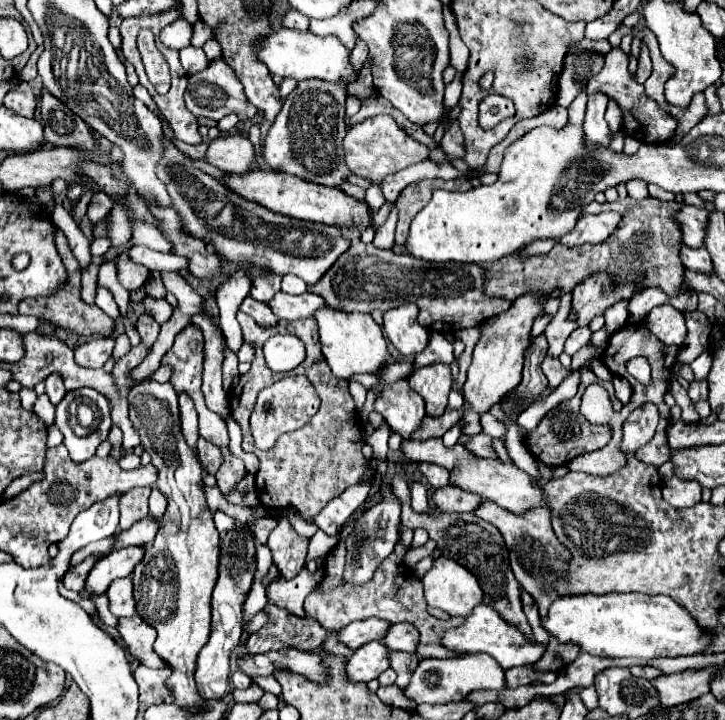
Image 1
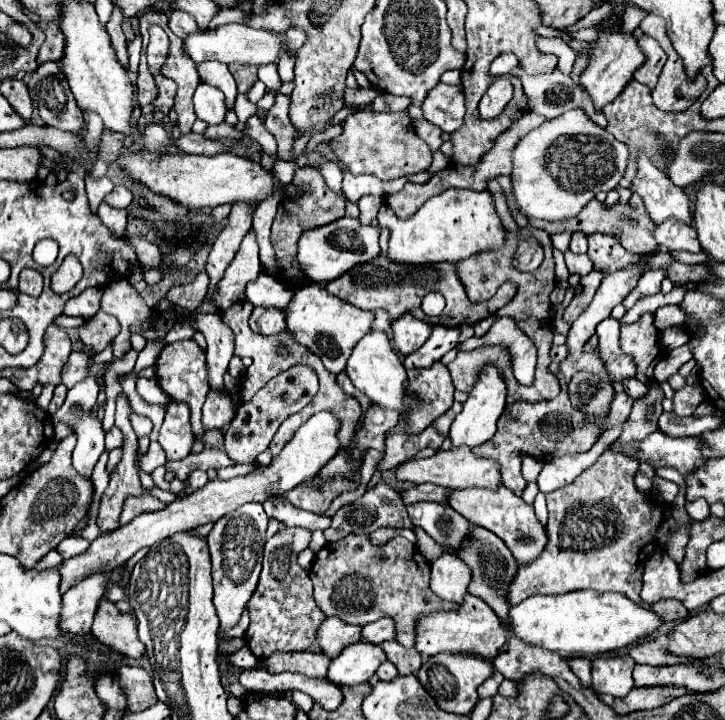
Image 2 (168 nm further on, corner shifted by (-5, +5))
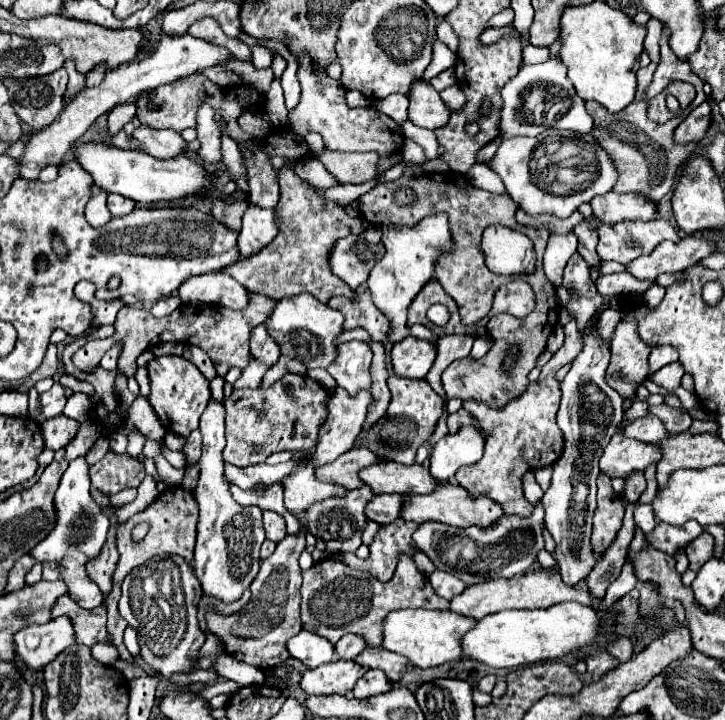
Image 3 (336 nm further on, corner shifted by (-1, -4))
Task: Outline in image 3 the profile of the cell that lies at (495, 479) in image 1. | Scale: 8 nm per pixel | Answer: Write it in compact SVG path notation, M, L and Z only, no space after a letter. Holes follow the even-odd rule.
M374 463L364 467L358 473L360 481L372 489L372 493L420 493L426 495L436 487L436 479L428 475L428 469L422 465L402 465L402 463Z

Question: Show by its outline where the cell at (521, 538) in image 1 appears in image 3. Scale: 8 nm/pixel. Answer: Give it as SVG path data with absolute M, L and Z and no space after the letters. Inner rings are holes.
M440 483L428 495L404 495L404 497L406 499L404 499L402 511L400 511L400 519L404 519L404 521L416 521L416 523L438 521L438 523L446 523L446 525L464 529L470 525L488 527L496 519L500 519L500 515L504 515L504 511L500 511L500 507L496 507L496 503L492 503L492 499L488 499L488 497L472 499L468 495L468 491L464 491L460 485L450 485L450 483Z

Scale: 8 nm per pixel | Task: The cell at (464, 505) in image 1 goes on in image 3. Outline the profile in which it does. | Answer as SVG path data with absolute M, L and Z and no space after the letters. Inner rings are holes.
M374 495L366 505L366 517L368 521L376 523L392 523L400 517L400 503L404 501L404 495Z

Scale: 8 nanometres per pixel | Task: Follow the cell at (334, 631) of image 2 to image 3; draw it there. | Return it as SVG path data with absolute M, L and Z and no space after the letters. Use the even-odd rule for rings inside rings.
M304 629L298 635L294 635L292 639L288 639L286 649L294 659L302 661L310 669L330 663L334 657L332 643L328 643L326 639L320 639L320 635L304 631Z

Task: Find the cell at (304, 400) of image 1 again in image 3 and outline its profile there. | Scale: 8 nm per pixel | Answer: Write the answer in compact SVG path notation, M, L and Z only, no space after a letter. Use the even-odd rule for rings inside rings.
M290 373L268 389L234 389L222 405L226 409L224 461L238 467L262 463L276 451L314 451L318 443L318 429L328 417L326 389L306 375L302 377Z

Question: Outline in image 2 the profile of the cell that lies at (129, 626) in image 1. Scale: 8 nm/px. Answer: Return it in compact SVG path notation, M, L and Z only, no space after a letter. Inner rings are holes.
M100 602L100 610L96 612L92 634L106 646L126 654L128 658L142 658L144 646L136 636L136 618L132 612L120 612L112 602Z

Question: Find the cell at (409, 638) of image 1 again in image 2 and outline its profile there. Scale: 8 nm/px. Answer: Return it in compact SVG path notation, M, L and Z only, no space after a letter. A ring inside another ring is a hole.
M380 618L372 624L364 626L364 640L372 644L380 644L386 640L396 640L396 622L392 618Z

